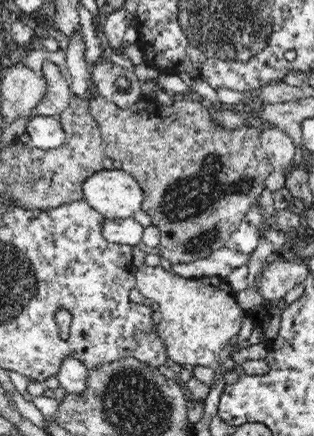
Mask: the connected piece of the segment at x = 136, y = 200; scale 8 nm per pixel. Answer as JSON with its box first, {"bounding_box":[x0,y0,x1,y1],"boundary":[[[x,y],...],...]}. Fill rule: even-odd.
{"bounding_box":[82,170,144,219],"boundary":[[[124,170],[98,171],[84,181],[82,189],[84,200],[104,219],[132,218],[142,210],[144,192]]]}

